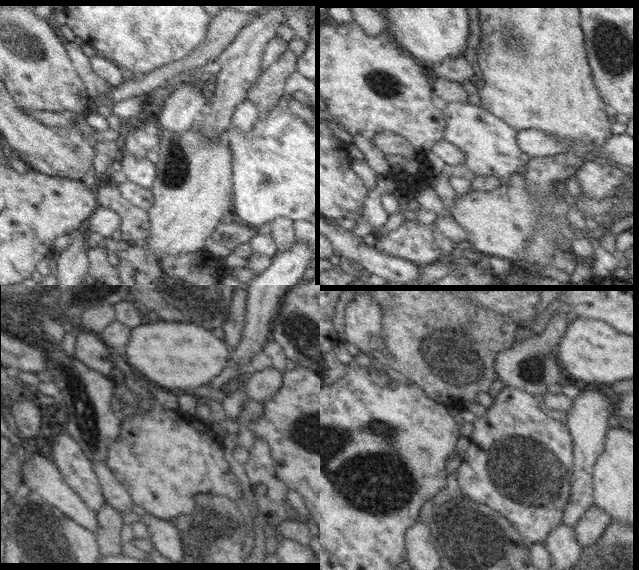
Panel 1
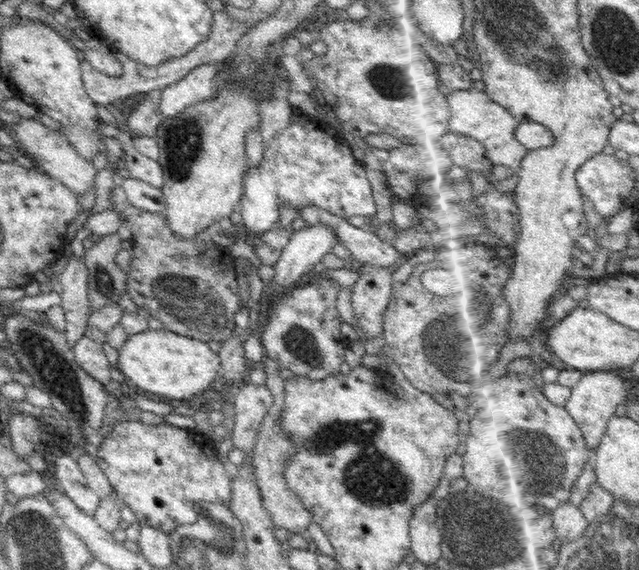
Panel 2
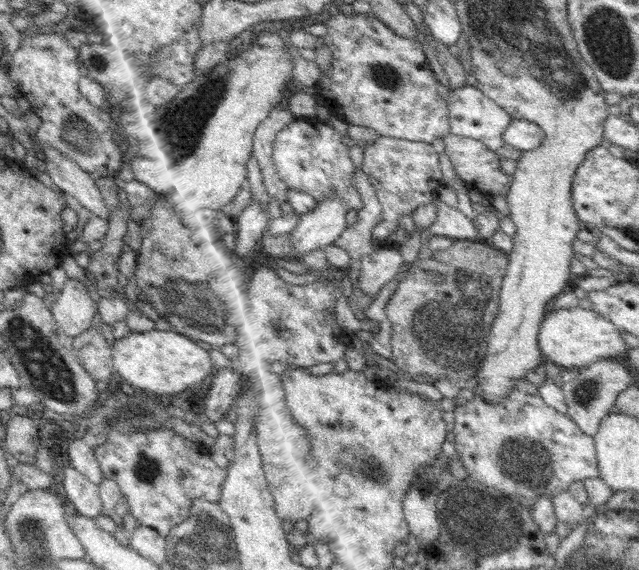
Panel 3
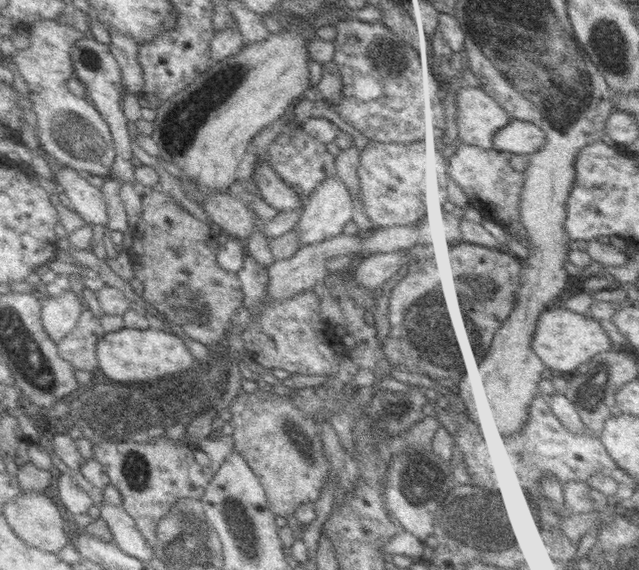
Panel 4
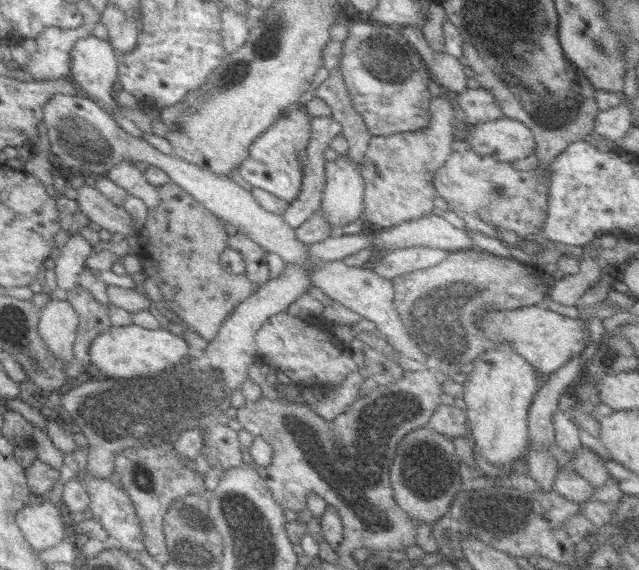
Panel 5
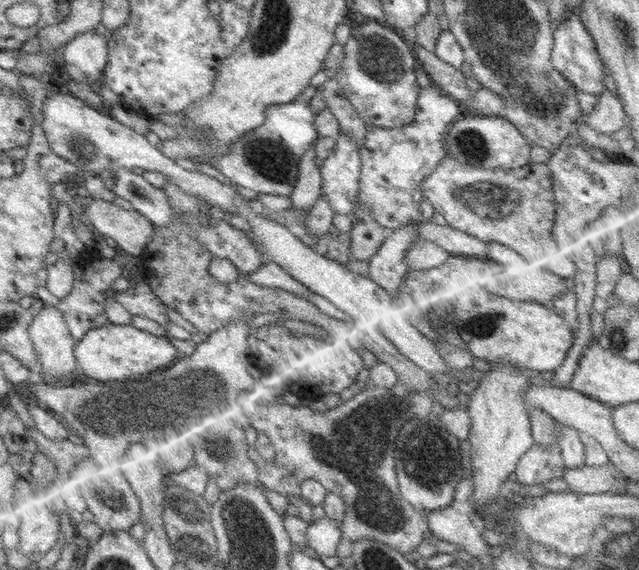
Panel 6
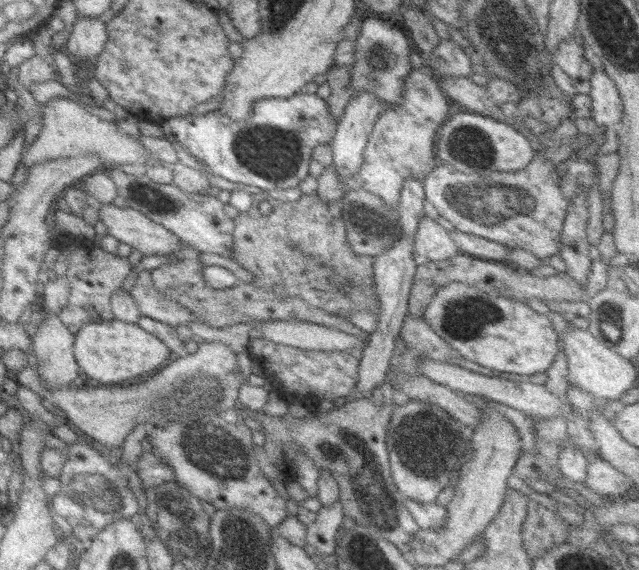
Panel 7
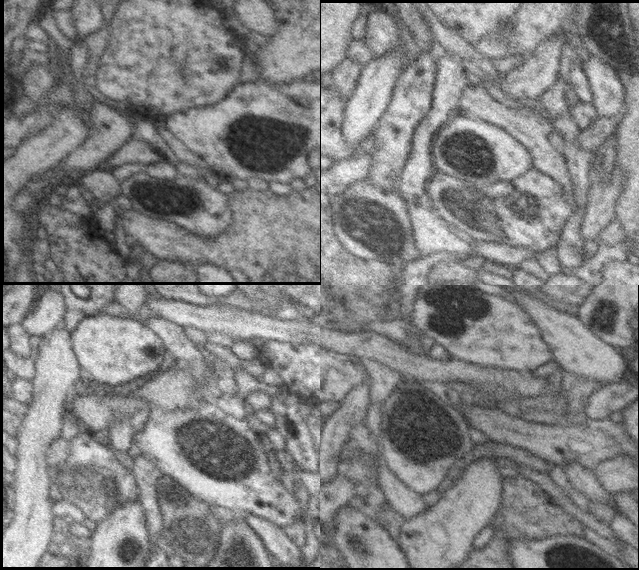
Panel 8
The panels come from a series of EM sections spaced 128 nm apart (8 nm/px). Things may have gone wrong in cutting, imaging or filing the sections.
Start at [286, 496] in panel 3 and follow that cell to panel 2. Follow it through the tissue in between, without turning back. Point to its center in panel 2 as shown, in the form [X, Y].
[269, 453]

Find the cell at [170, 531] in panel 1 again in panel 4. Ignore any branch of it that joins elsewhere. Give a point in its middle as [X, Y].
[125, 534]

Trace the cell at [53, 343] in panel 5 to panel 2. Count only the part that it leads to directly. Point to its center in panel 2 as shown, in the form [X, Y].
[73, 298]

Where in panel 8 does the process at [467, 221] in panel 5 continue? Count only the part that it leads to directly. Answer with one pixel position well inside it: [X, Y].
[528, 212]

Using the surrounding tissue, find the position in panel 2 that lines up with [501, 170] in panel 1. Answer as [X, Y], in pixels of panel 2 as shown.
[507, 160]

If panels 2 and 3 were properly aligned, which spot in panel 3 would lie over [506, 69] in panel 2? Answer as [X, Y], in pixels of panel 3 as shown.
[505, 68]

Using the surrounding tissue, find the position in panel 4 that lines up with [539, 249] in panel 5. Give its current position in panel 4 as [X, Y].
[543, 248]

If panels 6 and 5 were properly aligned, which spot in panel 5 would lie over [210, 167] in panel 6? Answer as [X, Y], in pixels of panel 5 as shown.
[213, 165]

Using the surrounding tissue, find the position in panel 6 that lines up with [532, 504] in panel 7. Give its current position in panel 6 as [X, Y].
[535, 502]

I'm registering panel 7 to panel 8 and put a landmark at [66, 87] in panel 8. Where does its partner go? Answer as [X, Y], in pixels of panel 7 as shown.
[63, 91]

